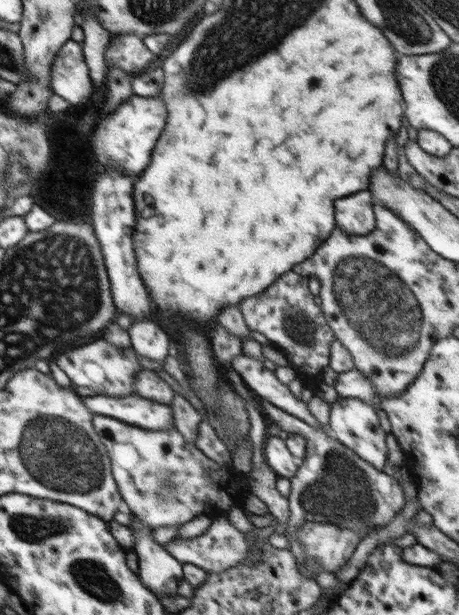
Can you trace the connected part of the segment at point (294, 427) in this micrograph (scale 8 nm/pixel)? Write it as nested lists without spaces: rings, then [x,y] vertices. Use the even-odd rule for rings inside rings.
[[[260,401],[261,411],[271,422],[283,431],[297,434],[306,439],[306,454],[297,468],[296,474],[290,478],[291,493],[289,503],[289,521],[283,533],[290,543],[289,551],[296,557],[298,567],[306,561],[302,547],[296,538],[299,524],[305,522],[334,522],[339,527],[360,531],[368,535],[372,529],[383,528],[406,505],[403,488],[399,482],[383,471],[376,470],[370,463],[359,457],[352,449],[343,445],[337,438],[305,423],[302,419],[287,413],[269,403]],[[377,527],[377,529],[376,529]]]

